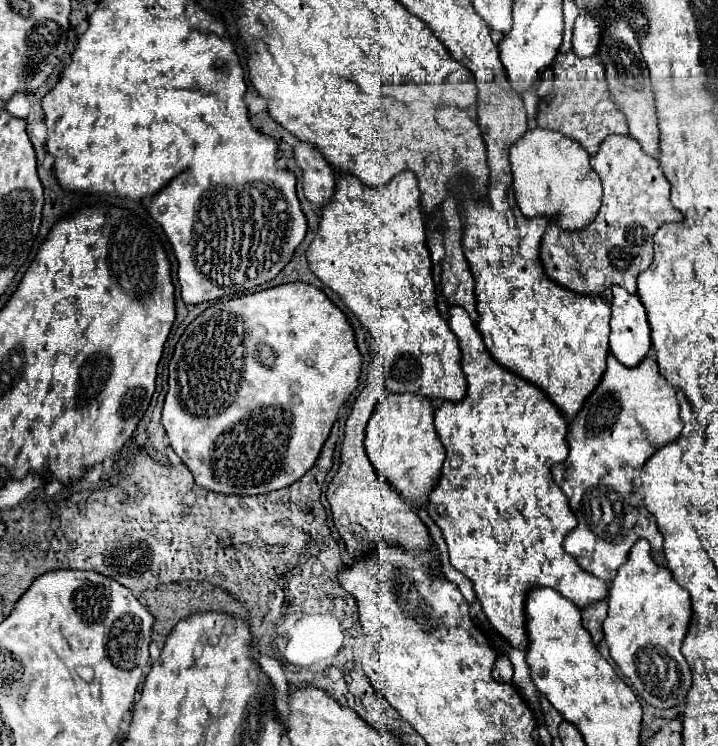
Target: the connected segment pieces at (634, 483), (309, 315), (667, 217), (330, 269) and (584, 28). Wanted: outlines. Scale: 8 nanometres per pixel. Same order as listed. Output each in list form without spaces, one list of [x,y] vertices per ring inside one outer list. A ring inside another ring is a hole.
[[[608,356],[608,368],[602,376],[600,386],[590,394],[584,408],[578,412],[578,416],[568,426],[568,436],[566,436],[568,448],[570,448],[568,458],[566,458],[566,462],[556,464],[552,468],[554,482],[568,496],[570,508],[578,518],[578,526],[566,536],[564,548],[578,562],[578,566],[584,572],[598,576],[606,582],[612,582],[618,568],[628,560],[632,546],[640,538],[646,538],[650,542],[654,562],[658,566],[666,564],[664,552],[662,552],[662,534],[656,528],[656,518],[646,510],[642,492],[636,492],[636,490],[642,486],[640,470],[646,464],[646,460],[658,448],[674,442],[674,438],[680,436],[684,424],[682,424],[678,412],[680,412],[680,408],[676,402],[676,392],[660,376],[656,360],[646,358],[646,360],[642,360],[642,364],[638,364],[638,368],[626,368],[624,364],[618,364],[618,360],[614,360],[614,356]],[[604,498],[610,502],[610,510],[604,508]]]
[[[290,282],[274,288],[266,288],[254,294],[246,294],[242,298],[230,298],[216,302],[214,306],[206,308],[196,320],[188,324],[184,334],[180,336],[174,356],[170,360],[170,376],[168,376],[168,394],[164,400],[162,410],[162,424],[166,428],[166,434],[170,438],[172,450],[180,456],[180,460],[190,468],[194,482],[206,490],[222,492],[222,494],[240,494],[240,496],[252,496],[252,494],[264,494],[272,490],[280,490],[290,486],[292,482],[300,480],[316,462],[332,424],[338,418],[340,406],[348,400],[348,396],[356,390],[358,378],[362,368],[362,354],[354,340],[354,330],[346,318],[346,314],[332,304],[332,300],[316,286],[306,282]]]
[[[608,136],[598,154],[592,156],[592,168],[604,188],[596,222],[582,232],[564,232],[552,222],[542,238],[540,260],[546,276],[562,288],[596,294],[610,302],[612,284],[636,294],[638,274],[652,264],[652,236],[662,224],[680,222],[684,216],[670,204],[670,184],[658,160],[646,156],[630,136]]]
[[[400,172],[382,190],[362,184],[358,178],[340,174],[334,200],[322,208],[322,218],[312,244],[306,250],[310,270],[330,286],[344,304],[368,328],[384,358],[382,376],[388,392],[410,392],[430,400],[460,402],[466,396],[466,378],[460,368],[460,348],[448,322],[436,308],[432,262],[426,246],[426,222],[420,210],[418,182],[412,172]]]
[[[582,12],[574,24],[574,38],[572,38],[574,52],[578,56],[592,56],[598,50],[602,32],[604,32],[602,20],[590,16],[588,12]]]

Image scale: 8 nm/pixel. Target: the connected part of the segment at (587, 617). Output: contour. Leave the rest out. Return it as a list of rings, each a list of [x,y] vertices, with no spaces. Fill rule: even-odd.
[[[598,600],[592,606],[582,610],[582,626],[590,632],[594,646],[598,646],[602,636],[604,636],[602,634],[602,622],[606,618],[606,612],[608,612],[608,602],[606,600]]]

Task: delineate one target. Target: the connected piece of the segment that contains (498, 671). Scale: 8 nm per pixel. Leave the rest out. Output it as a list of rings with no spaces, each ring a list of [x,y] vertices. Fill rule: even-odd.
[[[496,662],[496,668],[492,672],[492,678],[496,682],[512,682],[512,662]]]

